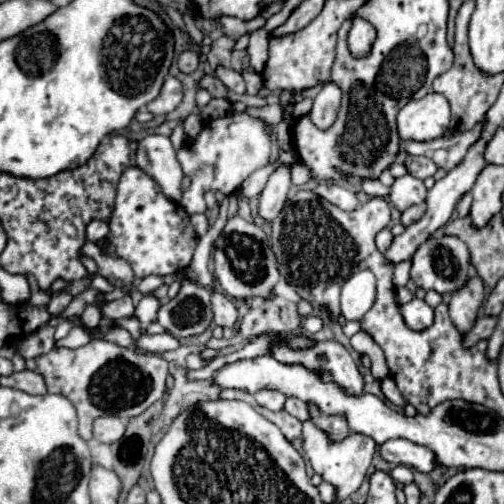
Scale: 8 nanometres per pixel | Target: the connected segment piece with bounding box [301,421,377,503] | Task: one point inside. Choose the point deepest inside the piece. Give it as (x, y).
(345, 464)

